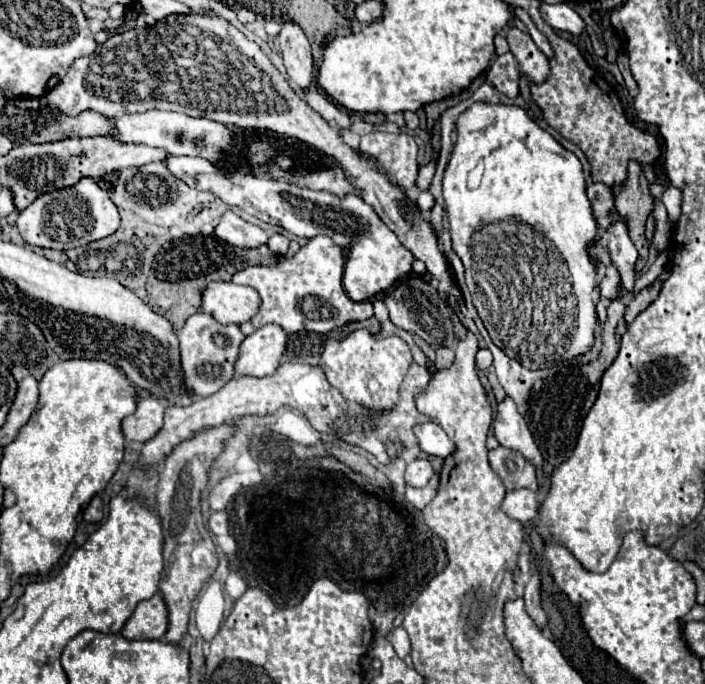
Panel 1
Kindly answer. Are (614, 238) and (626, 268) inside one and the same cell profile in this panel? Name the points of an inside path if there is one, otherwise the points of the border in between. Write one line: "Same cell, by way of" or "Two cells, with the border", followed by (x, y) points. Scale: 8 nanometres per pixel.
Same cell, by way of (616, 258)

